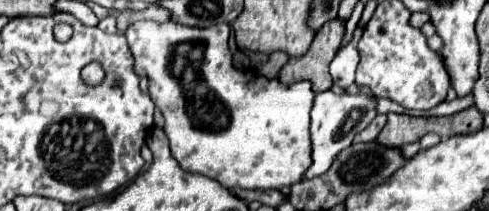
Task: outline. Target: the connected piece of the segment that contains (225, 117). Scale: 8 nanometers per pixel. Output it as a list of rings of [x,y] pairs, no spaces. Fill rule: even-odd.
[[[136,21],[124,35],[136,59],[136,73],[144,73],[150,81],[150,97],[166,119],[164,131],[172,155],[184,171],[206,175],[228,189],[278,189],[300,181],[300,175],[310,163],[310,109],[314,101],[310,83],[300,81],[284,87],[278,79],[266,79],[252,71],[238,71],[232,65],[232,53],[228,49],[228,23],[198,29],[180,27],[172,21]],[[184,45],[190,49],[188,53],[184,53]]]

